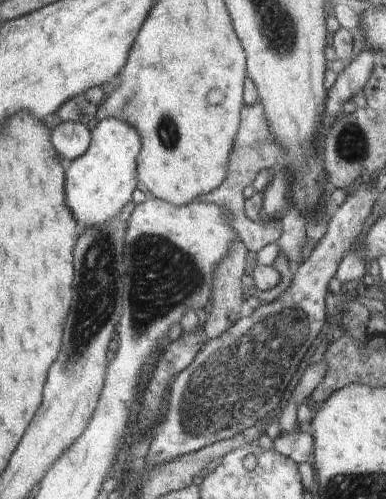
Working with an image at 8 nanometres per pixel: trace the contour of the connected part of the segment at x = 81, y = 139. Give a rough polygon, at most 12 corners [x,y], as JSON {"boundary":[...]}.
{"boundary":[[57,121],[53,147],[65,161],[87,153],[92,135],[86,124]]}

